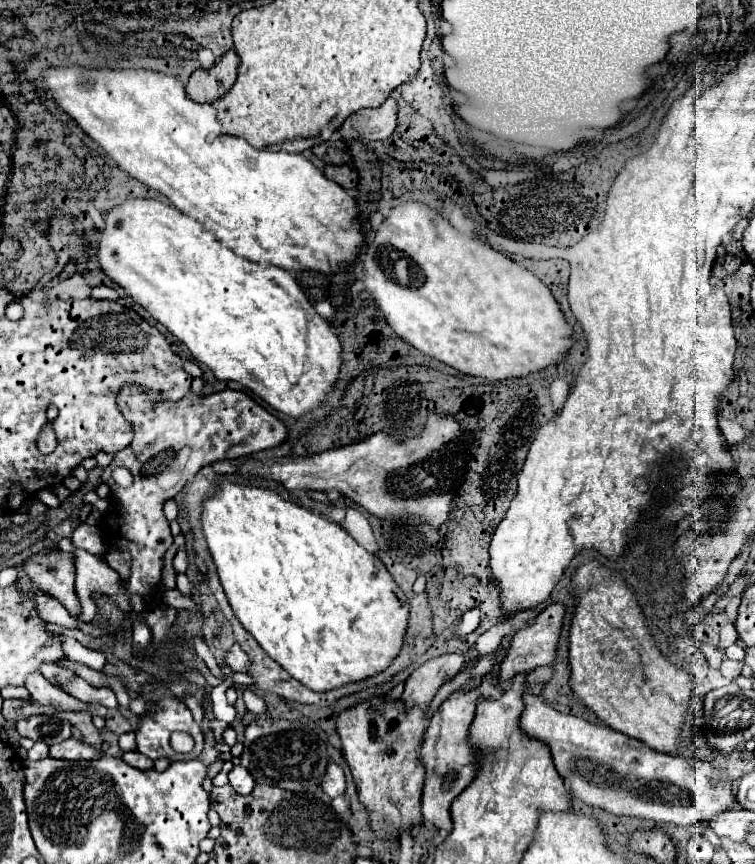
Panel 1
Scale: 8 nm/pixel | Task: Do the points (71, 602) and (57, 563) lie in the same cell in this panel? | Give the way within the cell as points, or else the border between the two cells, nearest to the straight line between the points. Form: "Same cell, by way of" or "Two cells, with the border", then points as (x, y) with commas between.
Same cell, by way of (68, 587)

